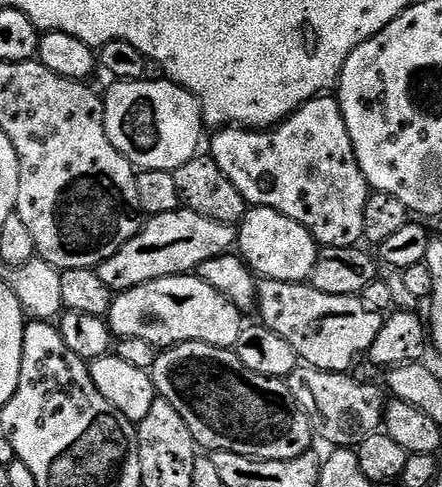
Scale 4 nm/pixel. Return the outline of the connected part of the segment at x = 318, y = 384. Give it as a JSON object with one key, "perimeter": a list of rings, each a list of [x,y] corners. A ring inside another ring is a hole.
{"perimeter":[[[302,364],[294,373],[287,378],[287,384],[295,403],[307,415],[311,423],[314,434],[325,441],[330,441],[333,447],[356,447],[360,441],[367,439],[367,435],[378,432],[382,428],[385,419],[385,406],[387,404],[386,394],[382,386],[364,385],[361,381],[356,381],[349,373],[332,373],[322,369],[314,369],[312,365]]]}

